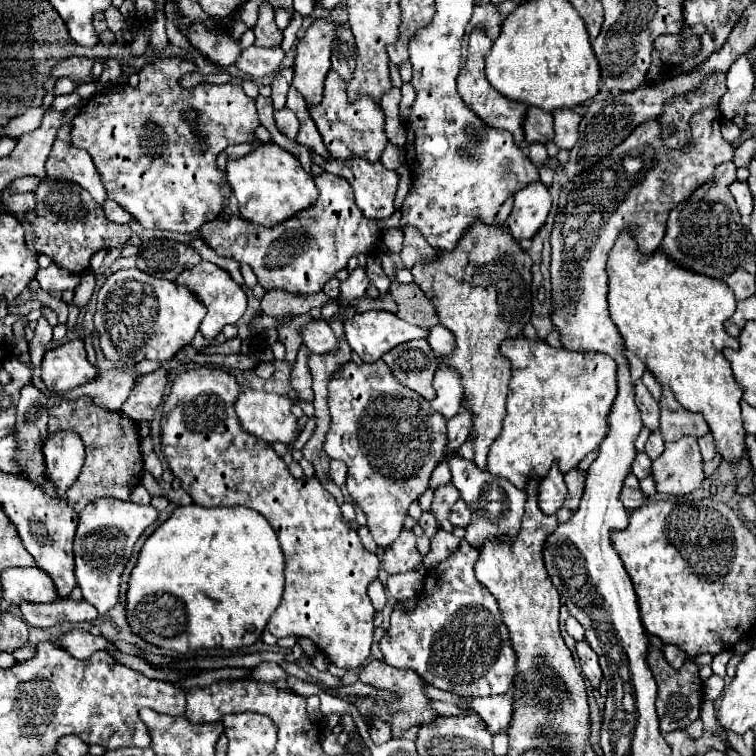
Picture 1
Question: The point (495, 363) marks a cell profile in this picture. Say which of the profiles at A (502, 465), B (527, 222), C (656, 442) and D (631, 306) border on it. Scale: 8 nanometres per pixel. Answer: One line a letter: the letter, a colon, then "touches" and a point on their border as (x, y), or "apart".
A: touches (506, 395)
B: touches (510, 233)
C: apart
D: apart

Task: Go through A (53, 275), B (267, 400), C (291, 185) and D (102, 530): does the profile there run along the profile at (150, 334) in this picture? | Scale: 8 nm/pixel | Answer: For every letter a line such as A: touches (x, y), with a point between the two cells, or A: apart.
A: apart
B: apart
C: apart
D: apart

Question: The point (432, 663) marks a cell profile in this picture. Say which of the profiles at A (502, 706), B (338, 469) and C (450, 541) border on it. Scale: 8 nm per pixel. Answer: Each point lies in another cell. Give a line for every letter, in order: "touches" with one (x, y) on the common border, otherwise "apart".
A: touches (488, 696)
B: apart
C: touches (445, 558)

